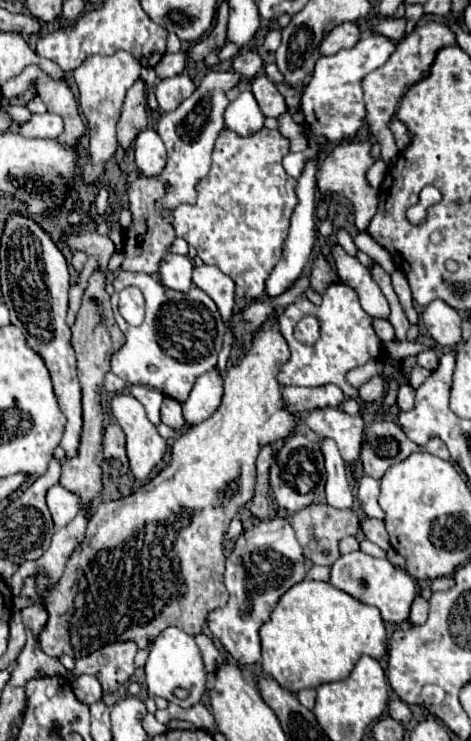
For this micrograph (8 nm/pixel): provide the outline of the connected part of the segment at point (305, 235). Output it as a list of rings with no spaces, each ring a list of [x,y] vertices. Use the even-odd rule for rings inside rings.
[[[307,160],[305,162],[305,168],[303,168],[303,174],[299,176],[297,180],[297,198],[299,198],[299,204],[293,212],[293,218],[291,218],[291,228],[289,228],[289,238],[283,246],[283,256],[281,260],[277,262],[277,266],[273,268],[271,276],[267,278],[267,284],[265,284],[265,294],[275,298],[279,294],[283,294],[303,272],[309,256],[311,256],[311,248],[313,248],[313,238],[315,238],[315,172],[317,172],[317,162],[315,160]]]

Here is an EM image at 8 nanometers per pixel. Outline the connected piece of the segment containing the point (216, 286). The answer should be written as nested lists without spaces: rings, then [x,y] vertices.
[[[203,264],[193,268],[193,284],[199,286],[203,292],[207,292],[215,300],[223,320],[227,322],[229,314],[233,312],[233,298],[235,298],[233,280],[221,270],[217,270],[217,266]]]

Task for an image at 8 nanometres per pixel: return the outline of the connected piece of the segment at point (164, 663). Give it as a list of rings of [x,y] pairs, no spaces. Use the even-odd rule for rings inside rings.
[[[177,626],[165,628],[153,642],[149,650],[149,658],[145,664],[145,674],[147,674],[147,690],[153,696],[161,696],[169,702],[175,702],[183,708],[193,706],[201,700],[205,692],[205,664],[201,658],[201,652],[195,644],[195,638],[183,632]]]

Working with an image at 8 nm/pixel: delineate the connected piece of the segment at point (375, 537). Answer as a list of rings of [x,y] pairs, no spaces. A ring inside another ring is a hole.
[[[363,518],[363,520],[361,520],[361,530],[363,530],[365,538],[371,540],[373,544],[377,544],[379,548],[383,548],[383,550],[389,550],[389,548],[391,548],[383,520],[377,520],[377,518]]]

